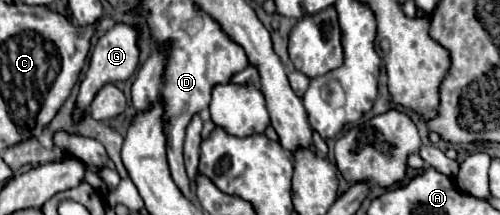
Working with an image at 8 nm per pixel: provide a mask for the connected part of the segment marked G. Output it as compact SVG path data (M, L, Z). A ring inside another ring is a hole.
M123 22L115 24L109 32L105 32L99 38L99 42L97 42L93 54L91 54L91 60L89 60L89 70L85 74L85 80L81 82L81 88L79 88L77 114L81 114L85 110L85 106L91 104L93 96L99 92L99 88L103 84L127 80L135 72L135 68L139 64L139 44L137 44L137 40L139 40L139 28L133 26L133 24L123 24Z

